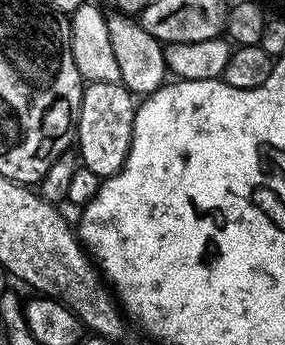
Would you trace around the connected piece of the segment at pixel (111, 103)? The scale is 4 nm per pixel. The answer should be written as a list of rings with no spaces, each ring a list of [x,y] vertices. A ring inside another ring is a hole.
[[[97,81],[89,84],[84,91],[84,98],[80,100],[80,111],[76,115],[75,144],[80,144],[78,157],[83,168],[90,170],[96,178],[113,177],[123,167],[128,152],[132,146],[132,124],[136,118],[137,106],[133,103],[133,94],[120,83]]]

